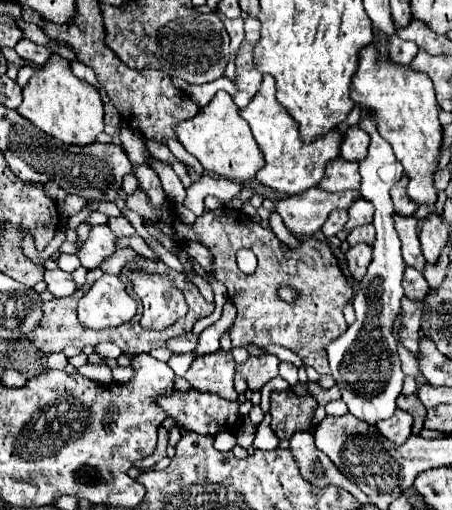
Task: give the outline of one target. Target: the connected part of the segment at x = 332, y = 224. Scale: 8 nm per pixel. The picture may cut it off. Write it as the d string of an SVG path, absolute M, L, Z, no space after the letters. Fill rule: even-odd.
M332 211L330 217L328 217L328 221L326 221L324 227L322 227L322 233L324 233L326 237L332 237L332 235L336 235L340 229L344 229L346 221L348 221L348 213L346 213L346 211Z

